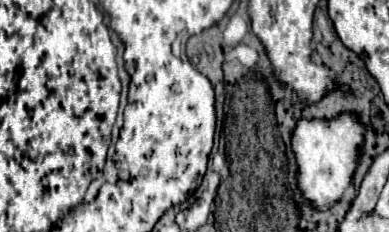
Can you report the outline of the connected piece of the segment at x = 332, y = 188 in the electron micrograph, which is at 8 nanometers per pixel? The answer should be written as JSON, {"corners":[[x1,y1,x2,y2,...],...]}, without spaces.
{"corners":[[340,112,332,120,296,120,296,126,292,130,292,152,298,164,296,180,302,196,314,210,330,210,342,198,344,190,352,184,362,156,366,130,366,124,362,124,350,112]]}

